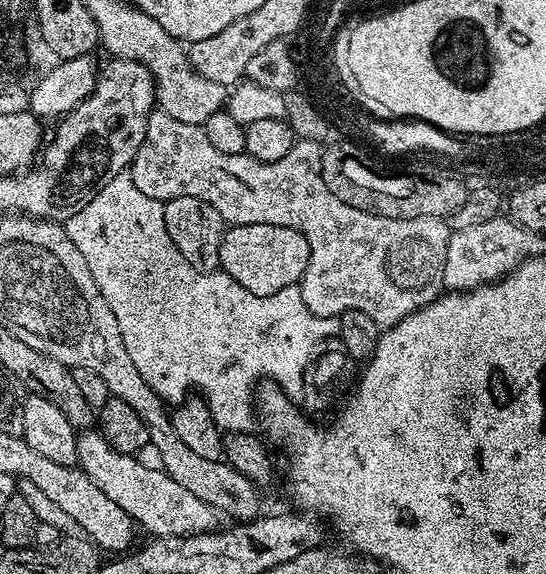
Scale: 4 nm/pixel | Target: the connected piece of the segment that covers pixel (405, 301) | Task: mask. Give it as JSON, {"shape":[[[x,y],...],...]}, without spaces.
{"shape":[[[153,110],[146,126],[146,138],[142,138],[142,146],[130,165],[130,175],[142,194],[161,202],[187,196],[198,198],[218,210],[228,226],[265,224],[290,226],[298,230],[310,246],[310,262],[299,288],[313,314],[340,317],[346,310],[362,310],[362,314],[370,314],[378,325],[394,325],[441,295],[446,246],[452,237],[447,219],[439,216],[409,220],[382,218],[378,214],[346,206],[346,202],[334,198],[334,194],[326,190],[326,182],[320,173],[321,151],[317,141],[297,139],[290,154],[286,154],[286,158],[278,158],[278,162],[258,162],[245,151],[222,154],[206,139],[201,125],[178,122],[178,118],[170,118],[170,114]]]}

